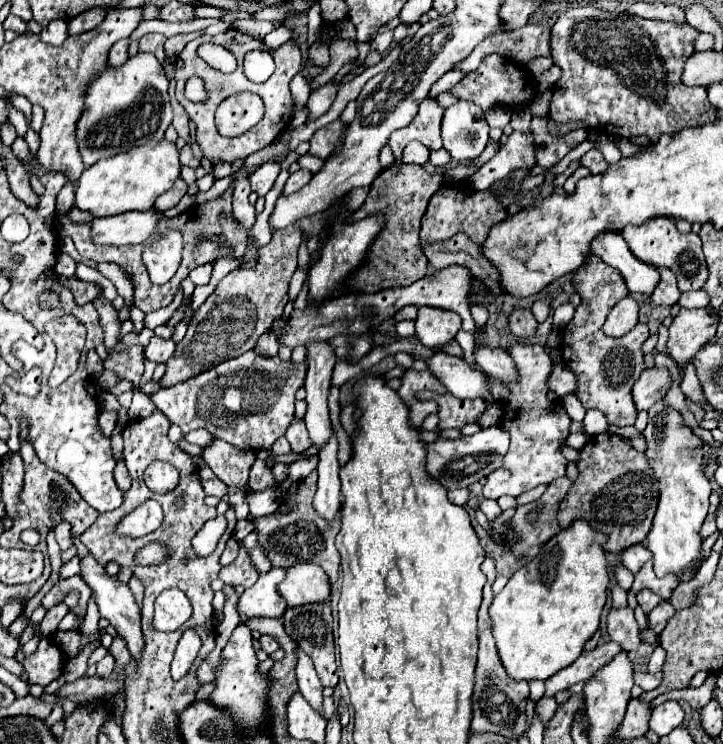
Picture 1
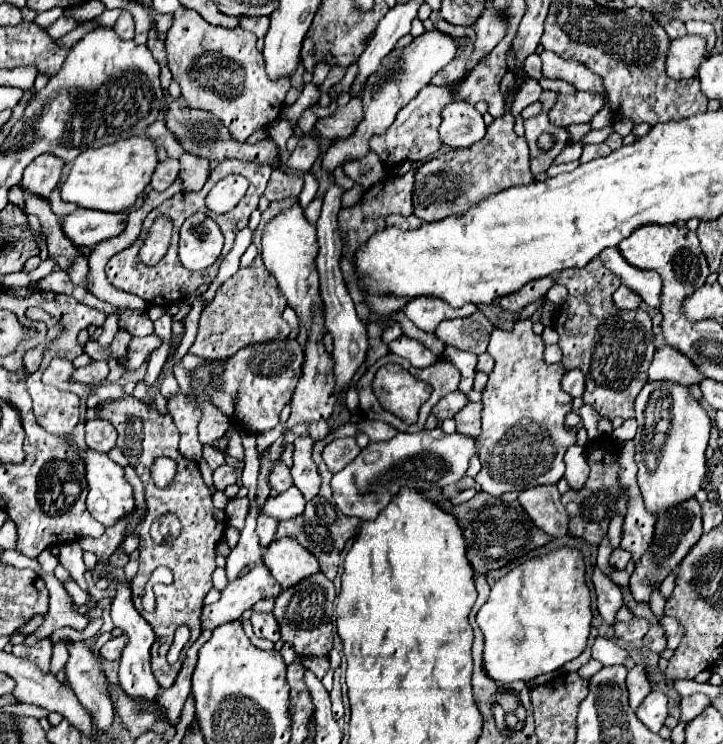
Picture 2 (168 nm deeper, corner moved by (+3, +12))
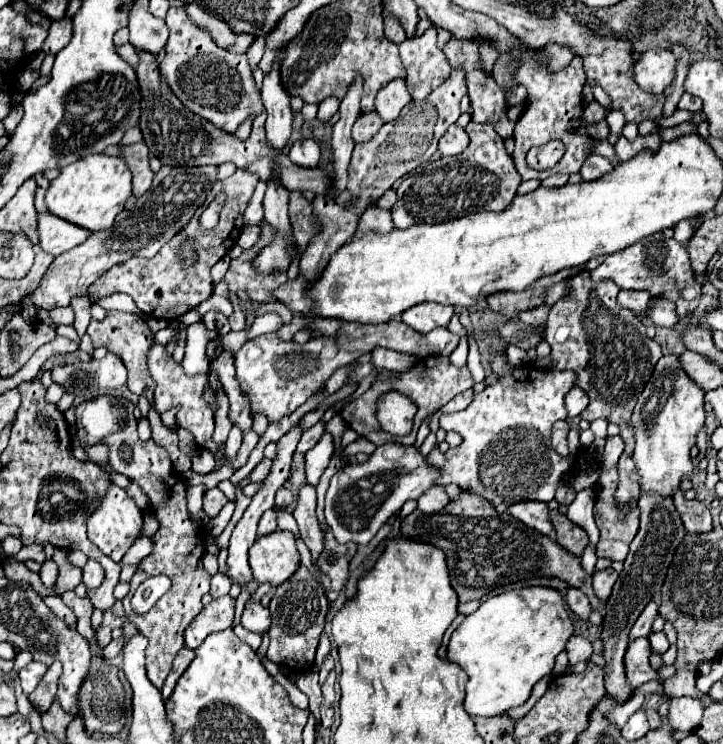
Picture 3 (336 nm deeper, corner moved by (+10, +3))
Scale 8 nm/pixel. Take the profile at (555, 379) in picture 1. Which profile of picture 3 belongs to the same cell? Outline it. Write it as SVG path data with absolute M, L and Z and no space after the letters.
M572 387L572 389L566 393L564 403L566 403L568 415L570 415L570 417L576 417L576 415L580 415L580 413L586 409L586 405L588 405L588 395L586 395L580 387Z

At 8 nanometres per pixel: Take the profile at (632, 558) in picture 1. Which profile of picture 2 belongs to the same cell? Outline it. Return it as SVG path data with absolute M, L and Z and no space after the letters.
M615 548L611 558L609 558L609 564L615 568L615 570L625 570L627 562L631 560L631 554L627 550L621 550L621 548Z

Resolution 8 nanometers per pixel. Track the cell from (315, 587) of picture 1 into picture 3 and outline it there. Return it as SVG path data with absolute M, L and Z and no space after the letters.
M274 531L258 537L250 549L250 569L258 583L278 587L300 567L300 553L290 531Z

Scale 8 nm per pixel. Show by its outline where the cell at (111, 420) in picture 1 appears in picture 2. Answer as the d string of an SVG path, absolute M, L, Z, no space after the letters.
M88 420L85 424L85 442L91 450L109 454L117 442L117 430L108 420Z

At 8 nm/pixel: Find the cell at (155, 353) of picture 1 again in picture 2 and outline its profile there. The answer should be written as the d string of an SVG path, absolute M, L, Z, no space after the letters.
M155 334L145 336L145 338L131 338L131 340L129 340L129 346L127 346L127 354L125 354L125 358L123 358L119 364L123 366L125 372L133 372L133 370L137 370L137 368L145 362L145 358L147 358L155 348L159 348L159 346L161 346L161 340L159 340Z

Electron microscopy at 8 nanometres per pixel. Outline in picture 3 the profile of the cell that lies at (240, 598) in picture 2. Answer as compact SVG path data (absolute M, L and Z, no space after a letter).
M230 595L214 599L210 605L206 605L188 625L184 637L186 637L186 647L196 649L210 633L224 631L232 627L234 621L234 607L236 599Z

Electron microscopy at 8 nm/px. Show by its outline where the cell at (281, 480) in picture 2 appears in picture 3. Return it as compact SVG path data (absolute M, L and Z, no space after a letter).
M280 487L276 491L276 507L290 507L294 503L294 495L290 489L286 487Z

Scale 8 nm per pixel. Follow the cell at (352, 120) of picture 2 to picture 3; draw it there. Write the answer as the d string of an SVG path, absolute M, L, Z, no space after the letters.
M364 113L356 119L354 127L352 127L352 139L354 143L362 143L362 141L370 141L376 133L376 129L382 127L382 119L376 117L376 113Z

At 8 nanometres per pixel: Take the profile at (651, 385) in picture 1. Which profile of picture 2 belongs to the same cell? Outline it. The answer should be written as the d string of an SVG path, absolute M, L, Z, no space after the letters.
M663 346L655 352L653 364L649 368L649 382L653 380L669 380L677 384L701 384L705 374L697 370L697 366L673 346Z

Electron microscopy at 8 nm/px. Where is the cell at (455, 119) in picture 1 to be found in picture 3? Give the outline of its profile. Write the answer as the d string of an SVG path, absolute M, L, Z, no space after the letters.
M456 123L448 127L448 131L440 137L440 143L438 143L438 151L444 157L460 155L466 147L468 147L468 133L464 127L460 127Z

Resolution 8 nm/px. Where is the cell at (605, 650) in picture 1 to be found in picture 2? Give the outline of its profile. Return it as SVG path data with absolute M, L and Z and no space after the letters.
M633 618L629 622L617 622L615 624L615 636L621 640L621 642L635 642L635 640L641 640L649 630L649 620L645 618Z

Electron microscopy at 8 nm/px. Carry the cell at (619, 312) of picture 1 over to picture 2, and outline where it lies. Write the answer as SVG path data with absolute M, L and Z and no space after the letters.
M619 286L617 292L613 294L613 300L619 308L625 308L625 310L633 310L633 308L639 308L639 304L643 302L633 290L629 290L627 286Z

